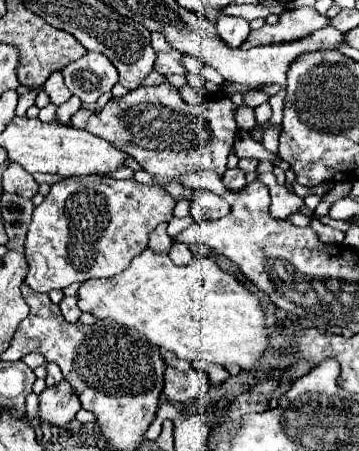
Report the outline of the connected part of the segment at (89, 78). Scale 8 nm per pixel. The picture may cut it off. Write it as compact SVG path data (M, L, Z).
M89 51L83 59L67 65L61 73L65 77L67 89L83 103L95 103L119 81L113 63L105 55L93 51Z

